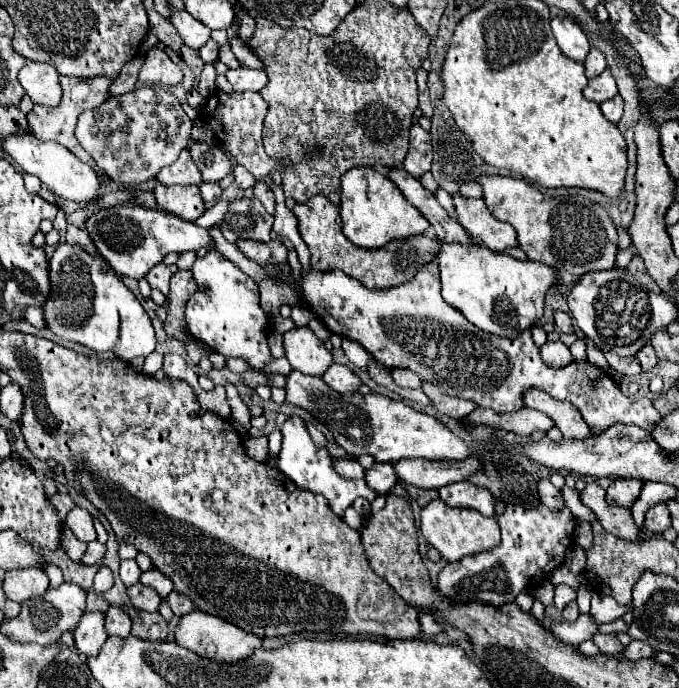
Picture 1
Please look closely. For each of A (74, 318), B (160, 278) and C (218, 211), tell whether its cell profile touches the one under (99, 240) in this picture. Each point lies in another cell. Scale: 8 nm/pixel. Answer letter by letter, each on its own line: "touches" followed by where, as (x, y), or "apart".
A: touches (109, 265)
B: touches (151, 267)
C: touches (200, 226)

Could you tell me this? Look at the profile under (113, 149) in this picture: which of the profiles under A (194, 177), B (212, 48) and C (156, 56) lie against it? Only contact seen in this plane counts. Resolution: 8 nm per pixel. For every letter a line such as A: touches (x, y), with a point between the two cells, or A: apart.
A: touches (171, 163)
B: apart
C: touches (155, 86)

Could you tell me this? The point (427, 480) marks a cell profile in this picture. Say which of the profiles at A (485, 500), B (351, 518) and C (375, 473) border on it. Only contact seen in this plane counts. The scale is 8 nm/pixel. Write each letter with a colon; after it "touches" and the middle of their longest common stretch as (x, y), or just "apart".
A: touches (453, 482)
B: apart
C: touches (394, 471)

